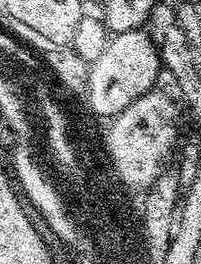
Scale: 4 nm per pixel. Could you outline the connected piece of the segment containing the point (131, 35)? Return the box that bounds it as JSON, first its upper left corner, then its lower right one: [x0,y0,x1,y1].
[89,30,163,121]

